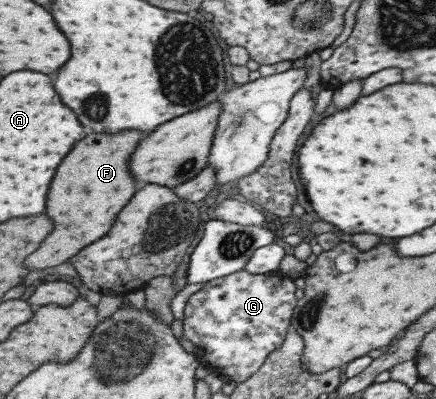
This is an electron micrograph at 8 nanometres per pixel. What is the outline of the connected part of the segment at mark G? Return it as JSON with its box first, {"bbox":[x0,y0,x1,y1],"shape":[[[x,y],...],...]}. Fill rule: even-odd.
{"bbox":[182,271,298,383],"shape":[[[240,271],[229,274],[229,276],[223,276],[206,282],[198,292],[195,292],[186,300],[184,316],[182,318],[183,334],[187,340],[193,342],[198,348],[197,358],[200,364],[207,366],[211,373],[215,372],[217,376],[224,377],[225,381],[241,383],[245,382],[250,376],[253,376],[253,374],[261,368],[263,362],[267,360],[267,356],[269,356],[273,350],[277,350],[277,348],[285,342],[285,334],[287,334],[287,330],[290,329],[291,319],[298,301],[297,296],[295,296],[295,290],[297,290],[297,287],[295,287],[294,279],[291,278],[291,276],[276,274],[275,272],[253,274]]]}

